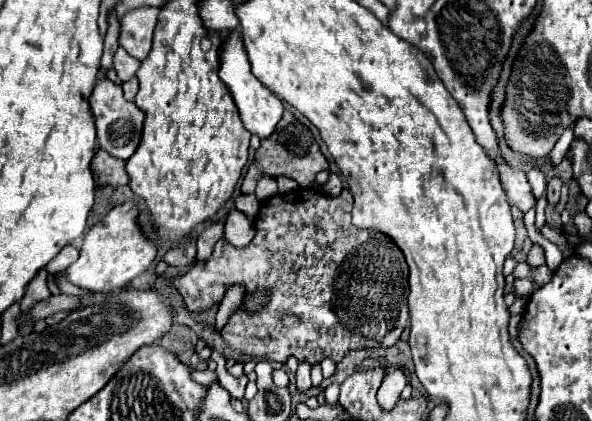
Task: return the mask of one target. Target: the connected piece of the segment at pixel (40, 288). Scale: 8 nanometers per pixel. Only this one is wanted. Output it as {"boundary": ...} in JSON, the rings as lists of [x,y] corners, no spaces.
{"boundary":[[[41,270],[33,278],[33,282],[29,282],[29,286],[27,286],[27,294],[21,300],[21,314],[29,312],[39,300],[49,298],[49,296],[51,296],[51,292],[49,292],[49,286],[47,286],[47,270]]]}

